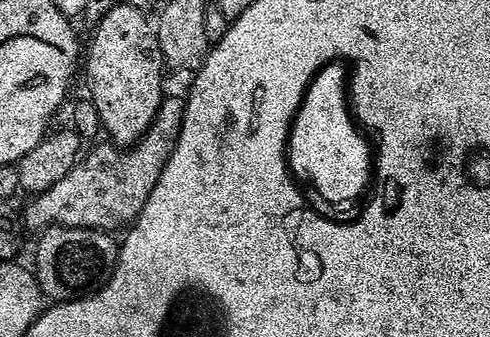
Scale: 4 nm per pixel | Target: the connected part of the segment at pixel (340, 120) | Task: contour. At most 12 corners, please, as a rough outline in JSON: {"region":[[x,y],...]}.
{"region":[[342,62],[305,90],[290,172],[335,204],[358,200],[373,147]]}

